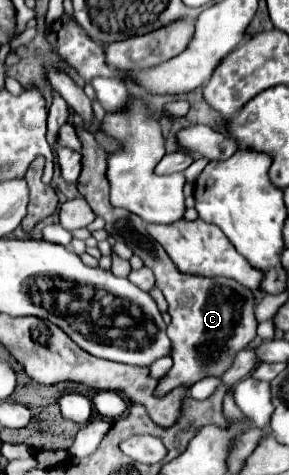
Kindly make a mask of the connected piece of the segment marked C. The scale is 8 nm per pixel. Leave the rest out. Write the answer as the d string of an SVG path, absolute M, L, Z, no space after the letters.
M79 124L77 128L79 140L81 140L81 154L83 154L83 170L77 178L77 188L81 196L91 204L93 212L105 220L105 230L113 236L113 240L123 240L133 254L137 254L147 268L155 274L155 286L165 294L169 302L169 314L171 324L167 328L169 338L173 340L173 366L171 370L159 380L155 388L155 396L161 398L163 394L169 394L171 390L179 386L191 388L199 378L215 376L221 378L233 364L237 352L245 350L249 342L257 336L257 320L253 316L255 308L255 294L253 290L241 286L239 282L231 278L199 278L191 274L181 274L167 252L155 242L147 230L145 222L141 218L135 218L135 214L115 208L109 202L109 182L105 176L107 170L107 154L95 140L95 136Z

